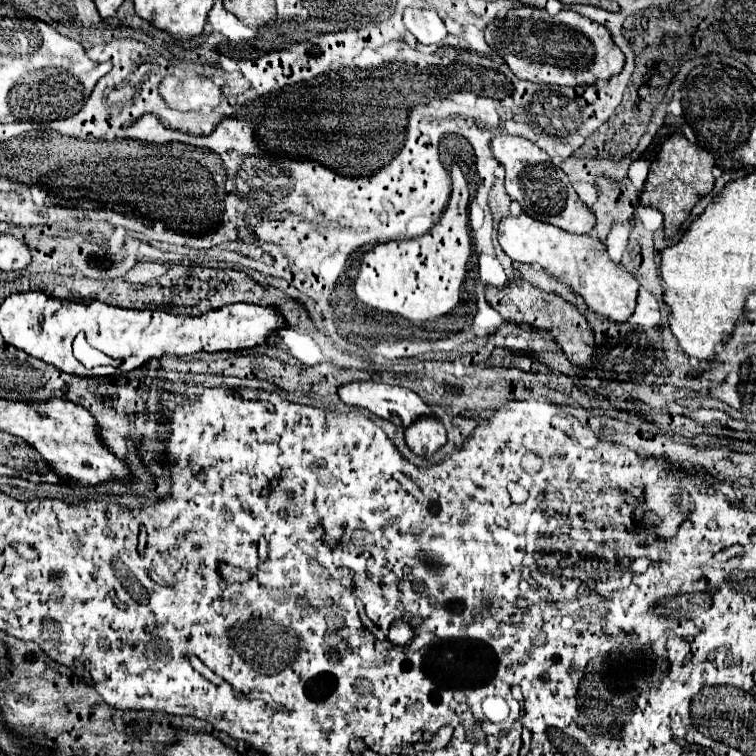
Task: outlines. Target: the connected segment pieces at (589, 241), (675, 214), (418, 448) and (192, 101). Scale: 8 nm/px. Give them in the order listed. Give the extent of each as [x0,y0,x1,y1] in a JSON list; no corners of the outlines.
[[498,213,638,323],[640,133,714,237],[406,419,446,457],[158,75,222,111]]

